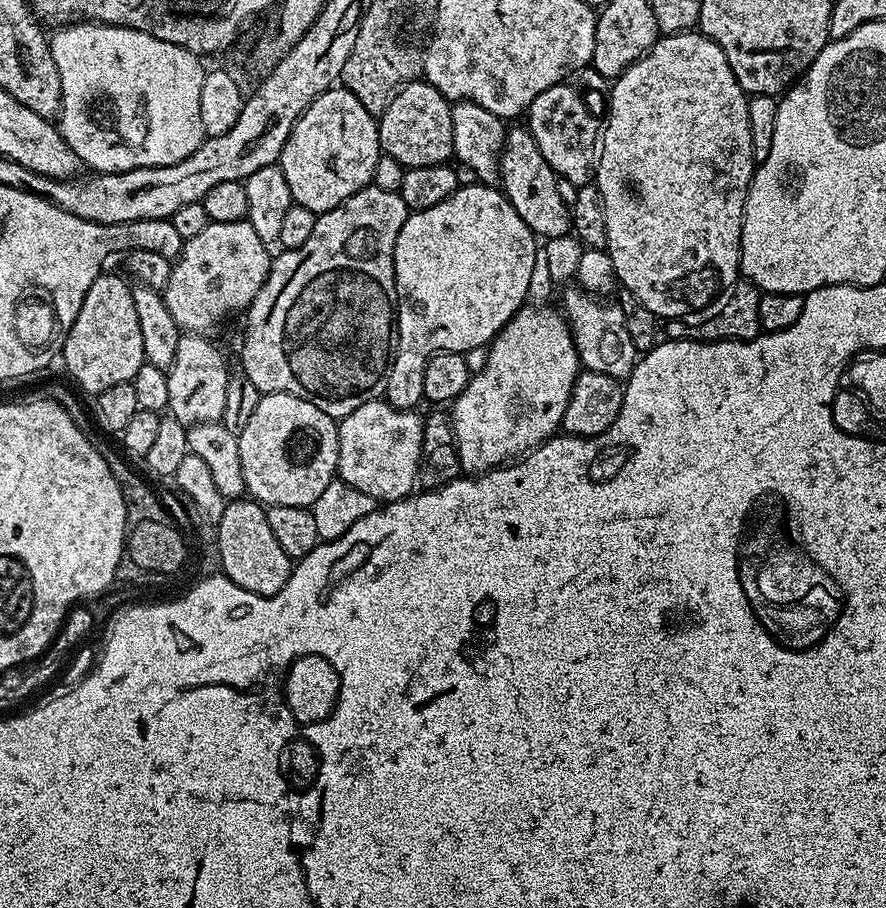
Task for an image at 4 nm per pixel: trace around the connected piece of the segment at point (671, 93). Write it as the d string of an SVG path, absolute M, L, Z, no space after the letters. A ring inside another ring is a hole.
M699 30L676 32L673 36L661 35L656 45L638 62L611 81L612 97L608 100L608 121L602 124L602 139L598 144L598 159L594 182L602 194L606 214L607 254L612 259L615 279L620 280L623 291L628 292L638 302L646 306L657 318L687 318L693 312L705 308L721 288L736 283L740 270L740 235L744 229L744 203L748 197L748 185L752 183L754 157L750 142L750 118L748 117L749 97L742 90L726 54L710 37Z

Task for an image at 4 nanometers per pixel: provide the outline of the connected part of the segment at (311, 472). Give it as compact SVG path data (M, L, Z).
M269 392L261 395L250 422L238 434L238 454L242 456L242 478L247 495L264 506L298 506L311 508L322 490L337 479L338 424L330 414L318 410L314 402L306 402L294 394Z

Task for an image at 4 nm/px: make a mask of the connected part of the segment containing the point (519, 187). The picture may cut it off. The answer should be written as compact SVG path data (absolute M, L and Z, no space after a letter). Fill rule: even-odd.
M509 127L504 133L504 149L500 152L500 179L502 191L508 197L514 210L518 210L518 218L530 226L530 230L538 238L549 236L556 240L559 236L569 235L570 204L560 193L561 185L552 167L542 158L538 151L538 142L528 133L527 127Z

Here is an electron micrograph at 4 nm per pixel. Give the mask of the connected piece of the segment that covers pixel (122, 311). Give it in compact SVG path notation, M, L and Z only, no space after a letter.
M108 274L94 278L94 286L86 290L82 310L78 310L78 318L74 318L74 326L70 326L68 331L62 361L76 379L75 387L81 393L110 390L110 386L118 386L118 382L130 384L134 374L138 374L145 364L138 314L134 311L133 287L125 280Z

